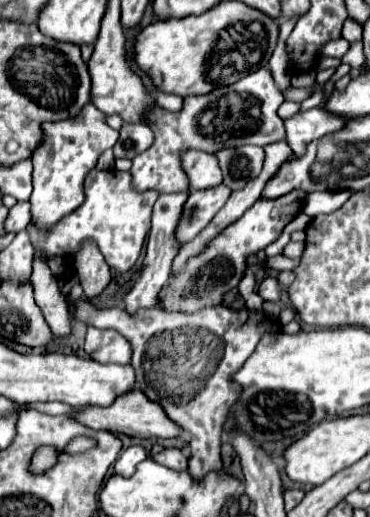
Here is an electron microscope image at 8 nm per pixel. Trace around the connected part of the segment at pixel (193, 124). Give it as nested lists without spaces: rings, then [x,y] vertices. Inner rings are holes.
[[[292,17],[279,25],[279,40],[271,59],[269,69],[259,69],[241,81],[213,89],[207,95],[189,95],[183,99],[183,107],[177,113],[161,107],[149,107],[143,115],[145,123],[155,133],[153,145],[133,159],[131,175],[135,191],[157,191],[157,193],[189,193],[189,177],[181,165],[181,153],[189,149],[201,149],[205,153],[219,153],[221,149],[233,149],[241,145],[271,145],[285,139],[283,121],[277,115],[279,105],[285,101],[281,91],[290,86],[289,57],[285,51],[285,40],[290,35],[298,17]]]

